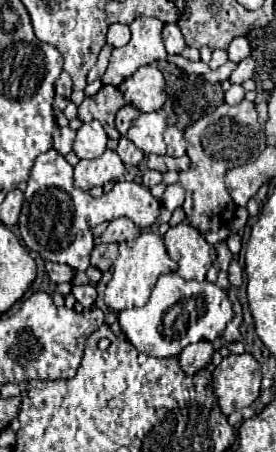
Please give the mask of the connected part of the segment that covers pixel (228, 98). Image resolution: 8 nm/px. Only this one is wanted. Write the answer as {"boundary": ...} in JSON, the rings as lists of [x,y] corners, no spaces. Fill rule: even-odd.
{"boundary":[[[231,85],[231,89],[225,93],[225,103],[227,105],[237,105],[237,103],[243,101],[243,97],[245,97],[243,87],[241,85]]]}

